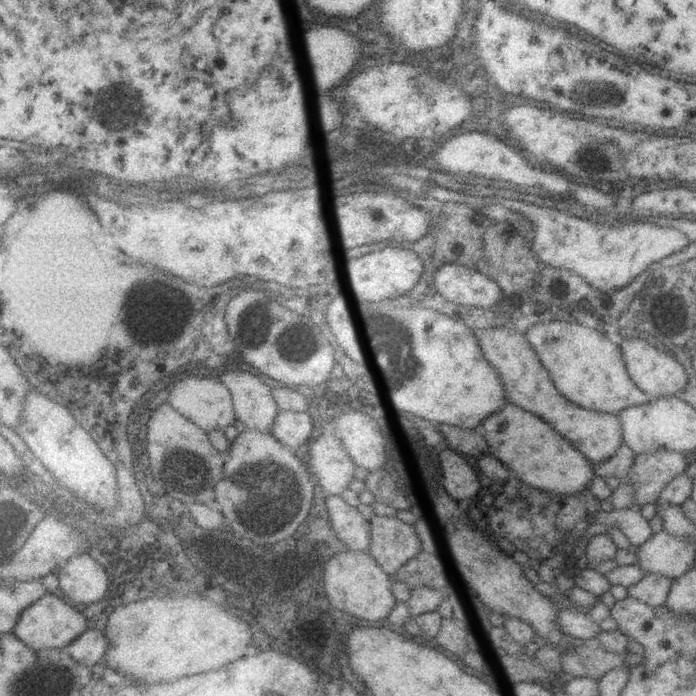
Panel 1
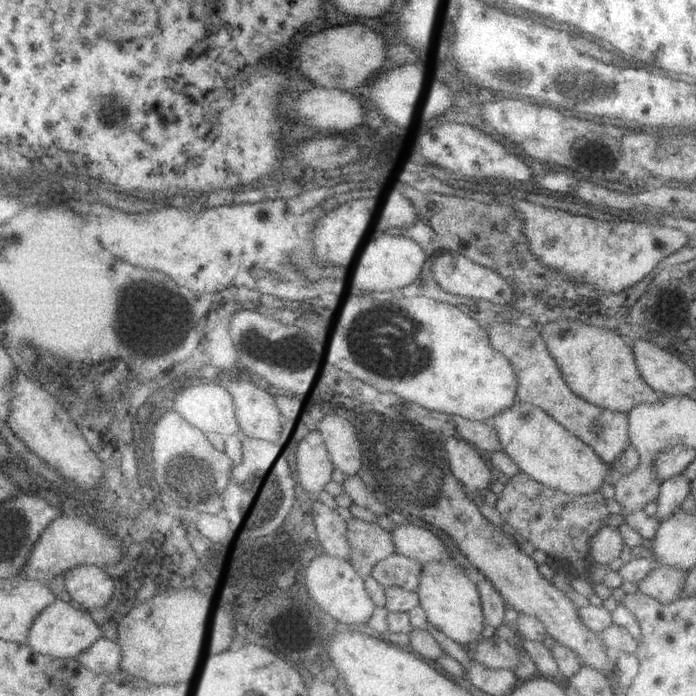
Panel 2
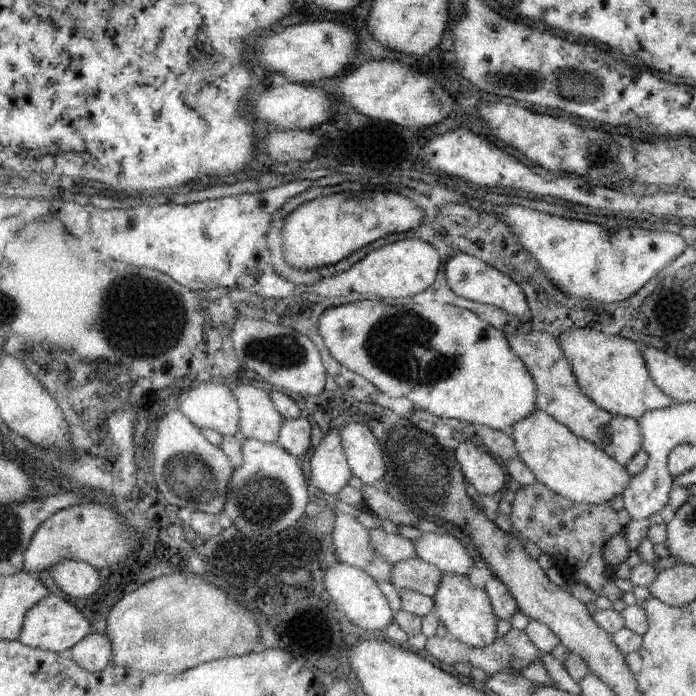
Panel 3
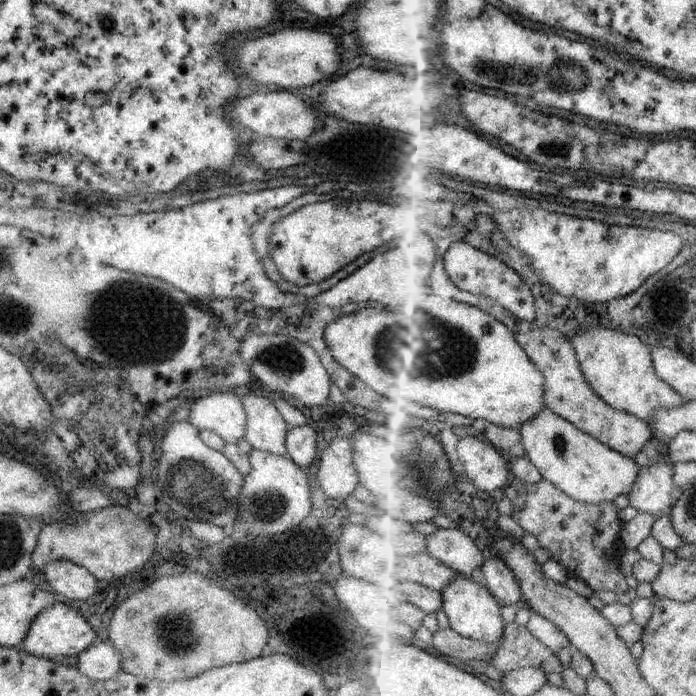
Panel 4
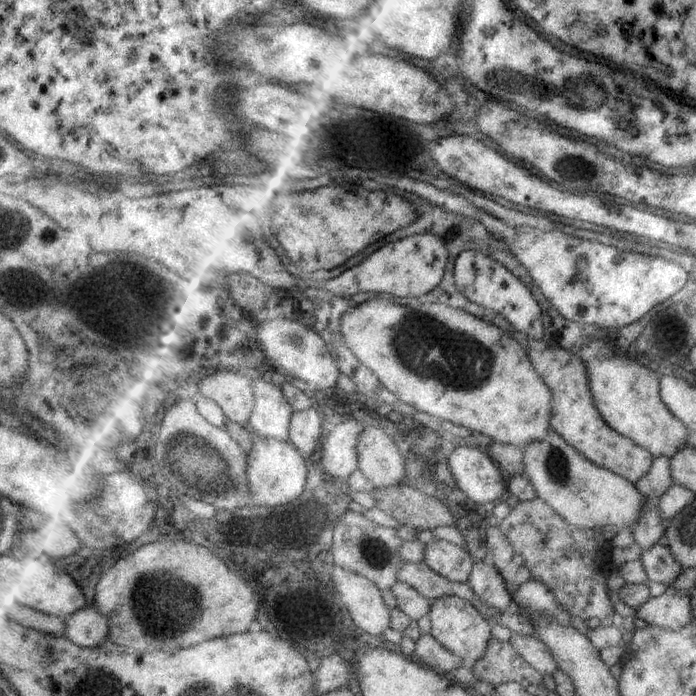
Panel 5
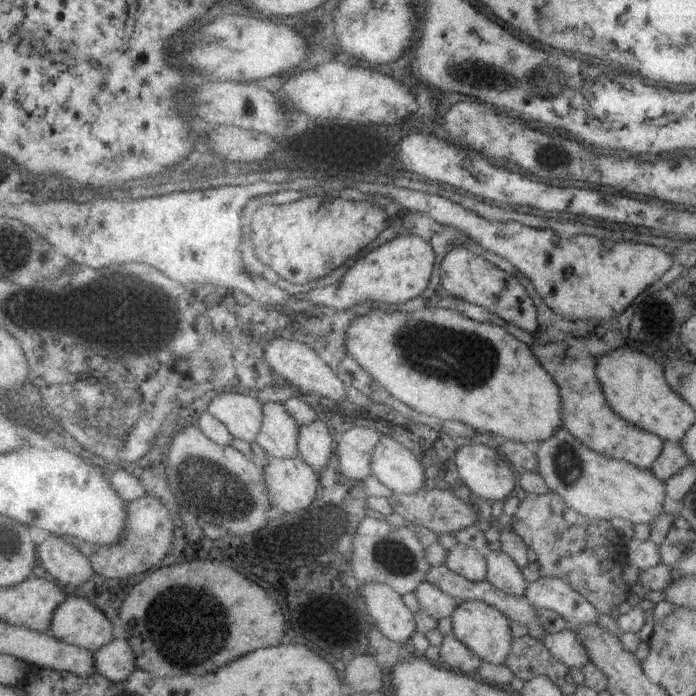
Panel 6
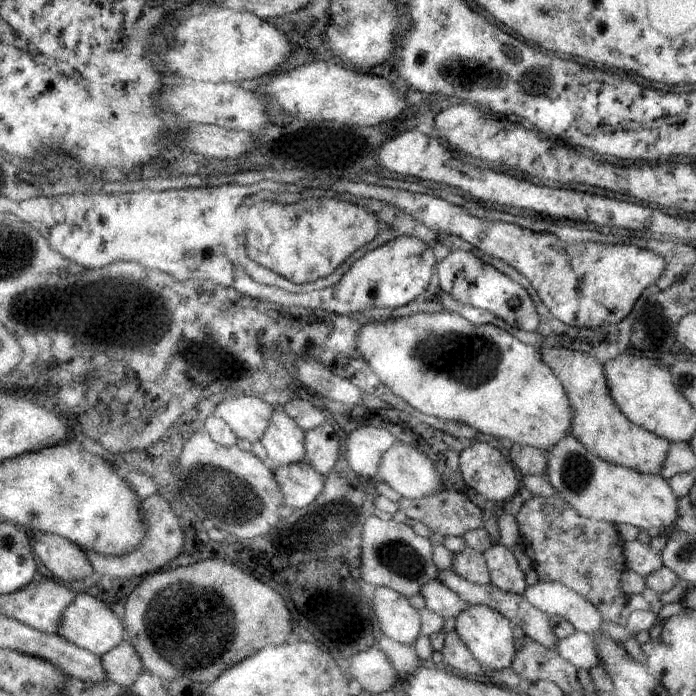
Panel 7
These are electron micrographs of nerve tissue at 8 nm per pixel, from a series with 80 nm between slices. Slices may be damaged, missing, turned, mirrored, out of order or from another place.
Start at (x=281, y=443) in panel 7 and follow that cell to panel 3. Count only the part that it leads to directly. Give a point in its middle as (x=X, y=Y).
(x=258, y=420)

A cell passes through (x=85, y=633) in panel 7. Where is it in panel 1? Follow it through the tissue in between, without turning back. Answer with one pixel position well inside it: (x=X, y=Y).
(x=50, y=625)

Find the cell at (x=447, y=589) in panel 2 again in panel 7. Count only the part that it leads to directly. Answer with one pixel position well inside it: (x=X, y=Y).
(x=489, y=636)

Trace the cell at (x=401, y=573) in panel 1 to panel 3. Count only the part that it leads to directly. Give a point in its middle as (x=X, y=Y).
(x=414, y=574)

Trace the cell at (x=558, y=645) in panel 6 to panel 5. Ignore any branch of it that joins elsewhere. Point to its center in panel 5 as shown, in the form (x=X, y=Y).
(x=535, y=653)

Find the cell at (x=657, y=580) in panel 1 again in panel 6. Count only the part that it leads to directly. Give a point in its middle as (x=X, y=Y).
(x=695, y=593)

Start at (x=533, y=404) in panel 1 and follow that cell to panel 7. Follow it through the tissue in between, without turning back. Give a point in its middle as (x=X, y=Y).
(x=597, y=423)

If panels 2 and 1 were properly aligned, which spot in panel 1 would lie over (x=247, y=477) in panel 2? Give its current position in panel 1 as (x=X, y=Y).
(x=247, y=471)

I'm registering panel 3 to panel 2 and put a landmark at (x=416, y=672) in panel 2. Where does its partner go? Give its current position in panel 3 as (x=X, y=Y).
(x=425, y=675)

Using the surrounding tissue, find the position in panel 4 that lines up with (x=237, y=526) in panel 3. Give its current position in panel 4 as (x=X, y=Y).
(x=237, y=533)

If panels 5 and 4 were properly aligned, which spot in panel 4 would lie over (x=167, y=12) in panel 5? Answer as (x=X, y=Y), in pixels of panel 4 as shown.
(x=143, y=28)

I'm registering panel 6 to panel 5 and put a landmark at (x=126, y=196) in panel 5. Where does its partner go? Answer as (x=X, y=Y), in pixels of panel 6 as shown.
(x=118, y=208)

